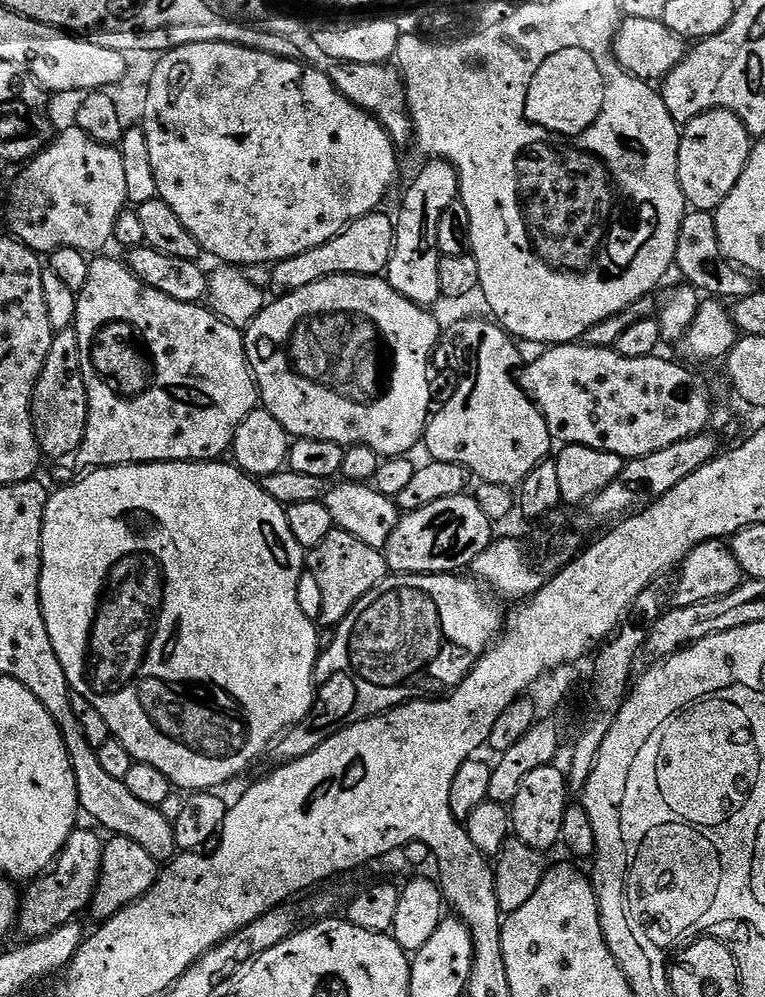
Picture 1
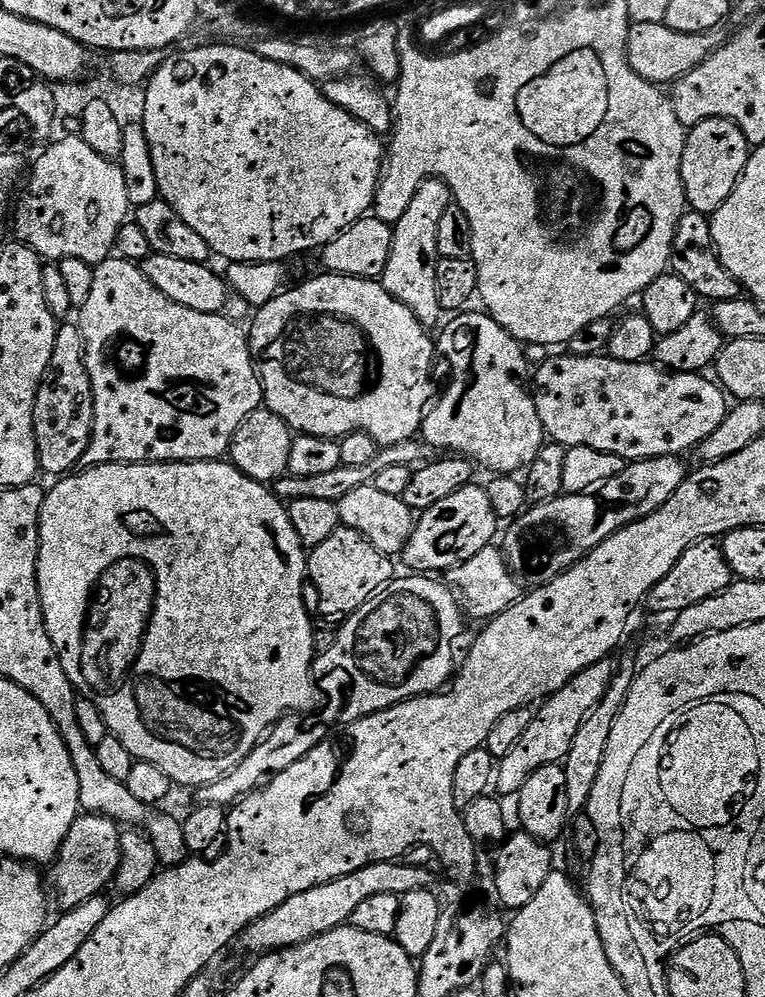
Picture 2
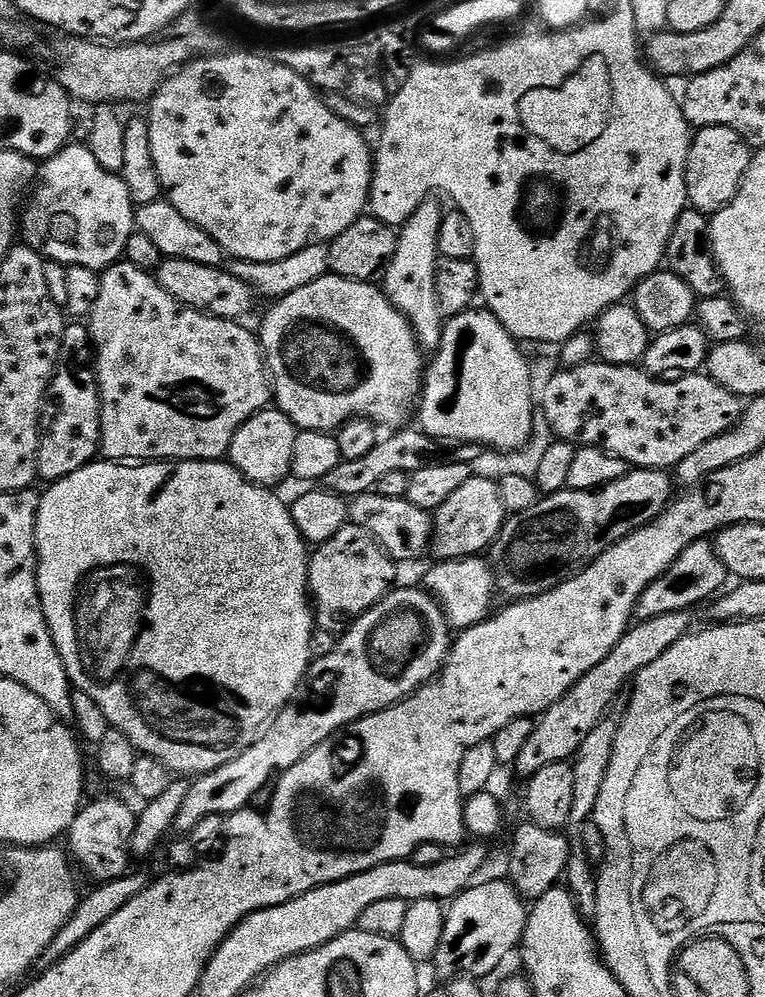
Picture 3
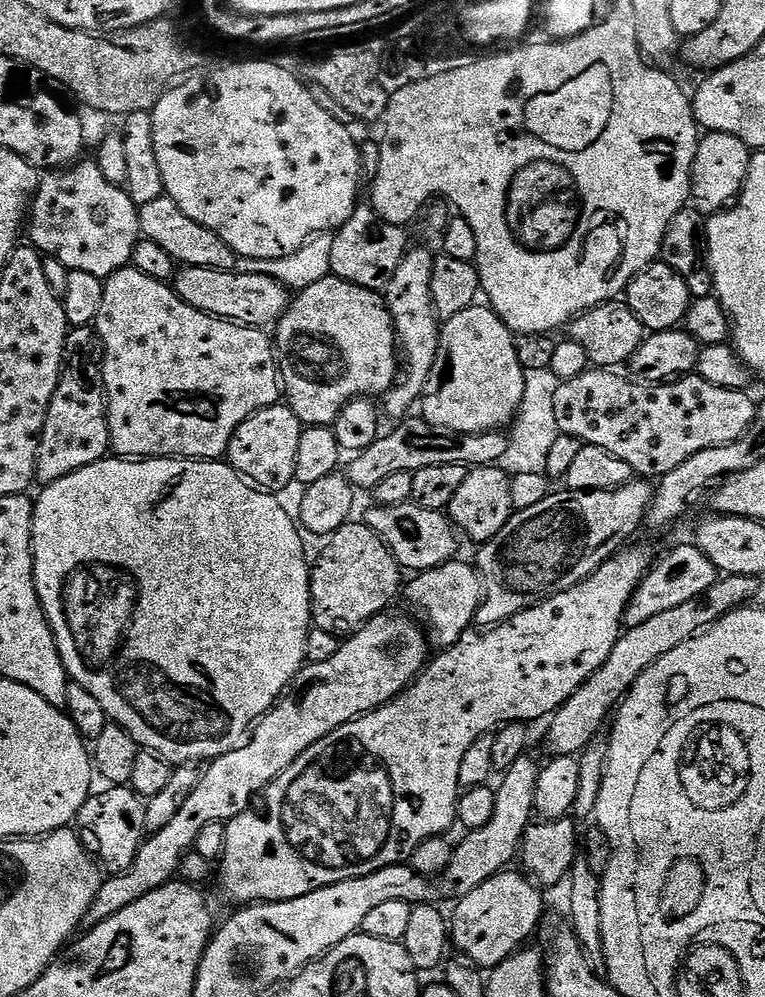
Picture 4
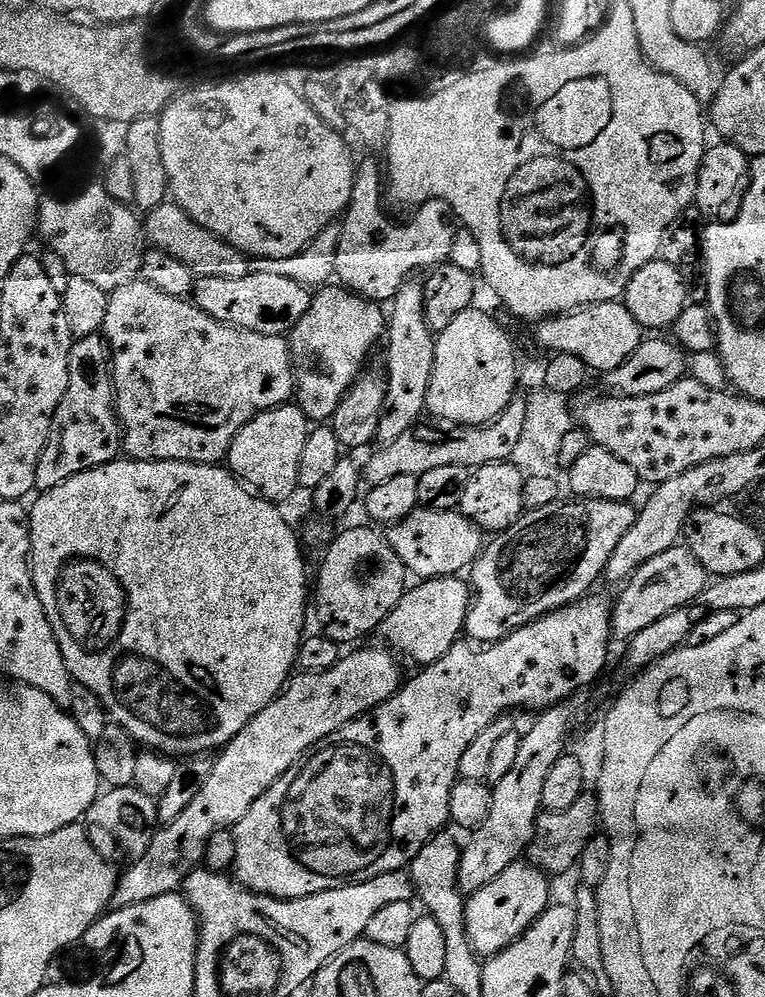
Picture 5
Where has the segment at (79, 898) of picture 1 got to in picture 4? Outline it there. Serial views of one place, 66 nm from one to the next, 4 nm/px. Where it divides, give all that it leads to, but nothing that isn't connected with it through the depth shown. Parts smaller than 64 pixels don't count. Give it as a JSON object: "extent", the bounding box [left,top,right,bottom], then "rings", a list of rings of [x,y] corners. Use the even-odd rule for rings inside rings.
{"extent":[75,786,149,874],"rings":[[[108,786],[103,790],[105,792],[93,791],[77,814],[75,823],[82,833],[83,843],[88,846],[96,844],[95,851],[98,853],[99,863],[109,873],[119,874],[130,870],[130,866],[134,866],[134,858],[149,835],[146,822],[148,806],[132,791],[131,787]]]}

